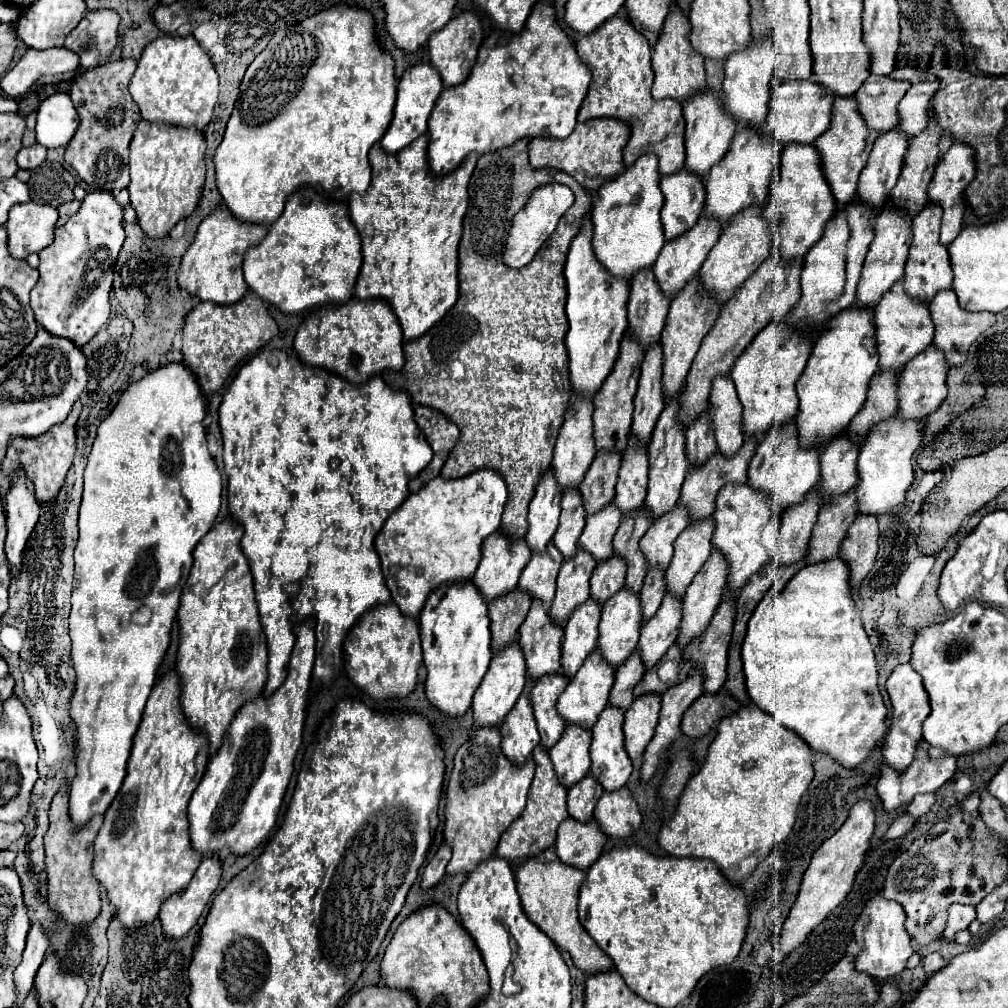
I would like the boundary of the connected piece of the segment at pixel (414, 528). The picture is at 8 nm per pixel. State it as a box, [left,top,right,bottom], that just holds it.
[376,469,506,619]

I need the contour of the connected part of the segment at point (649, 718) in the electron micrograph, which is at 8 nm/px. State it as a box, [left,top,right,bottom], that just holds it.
[624,695,660,761]

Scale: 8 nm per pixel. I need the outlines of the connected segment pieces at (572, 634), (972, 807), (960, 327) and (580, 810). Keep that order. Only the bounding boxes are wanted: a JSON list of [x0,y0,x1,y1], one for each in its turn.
[[560,599,600,679],[960,793,980,817],[930,291,996,367],[568,775,602,823]]

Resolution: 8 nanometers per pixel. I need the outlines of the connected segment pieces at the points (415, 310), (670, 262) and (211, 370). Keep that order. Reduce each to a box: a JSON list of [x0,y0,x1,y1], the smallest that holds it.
[[348,135,478,341],[654,217,720,299],[182,291,278,393]]

